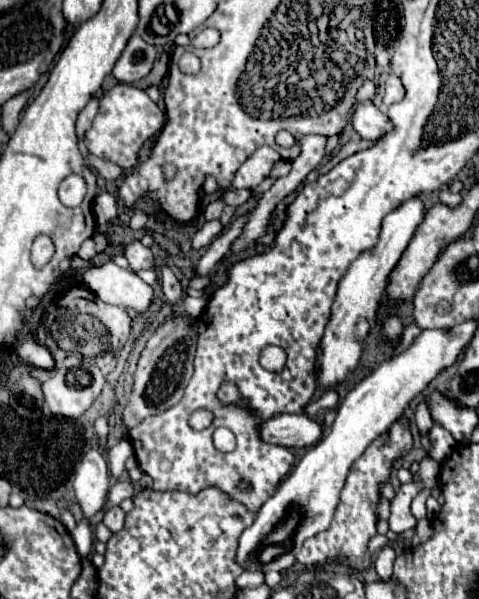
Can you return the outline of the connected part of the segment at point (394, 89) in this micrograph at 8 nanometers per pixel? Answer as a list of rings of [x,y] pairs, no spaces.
[[[392,74],[392,76],[386,80],[386,88],[384,88],[384,104],[390,106],[390,104],[394,104],[394,102],[400,102],[400,98],[404,98],[404,86],[402,86],[400,78]]]

